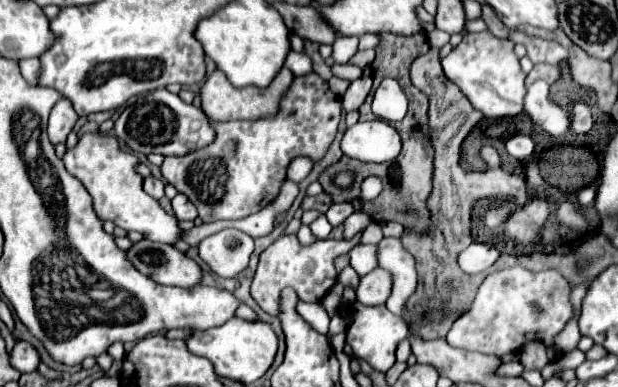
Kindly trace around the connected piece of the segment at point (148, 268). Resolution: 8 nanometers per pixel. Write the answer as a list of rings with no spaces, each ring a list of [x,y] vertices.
[[[151,240],[135,242],[129,250],[129,260],[139,272],[149,276],[157,284],[195,288],[203,282],[201,266],[171,244]]]

